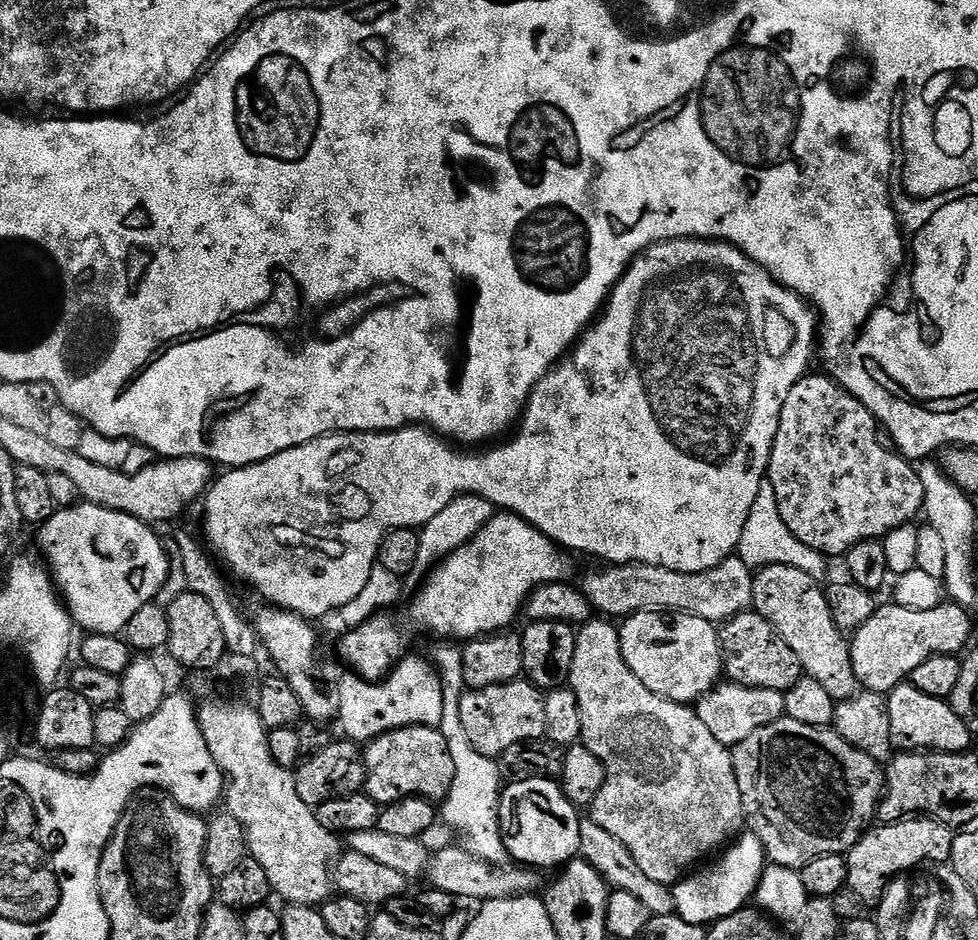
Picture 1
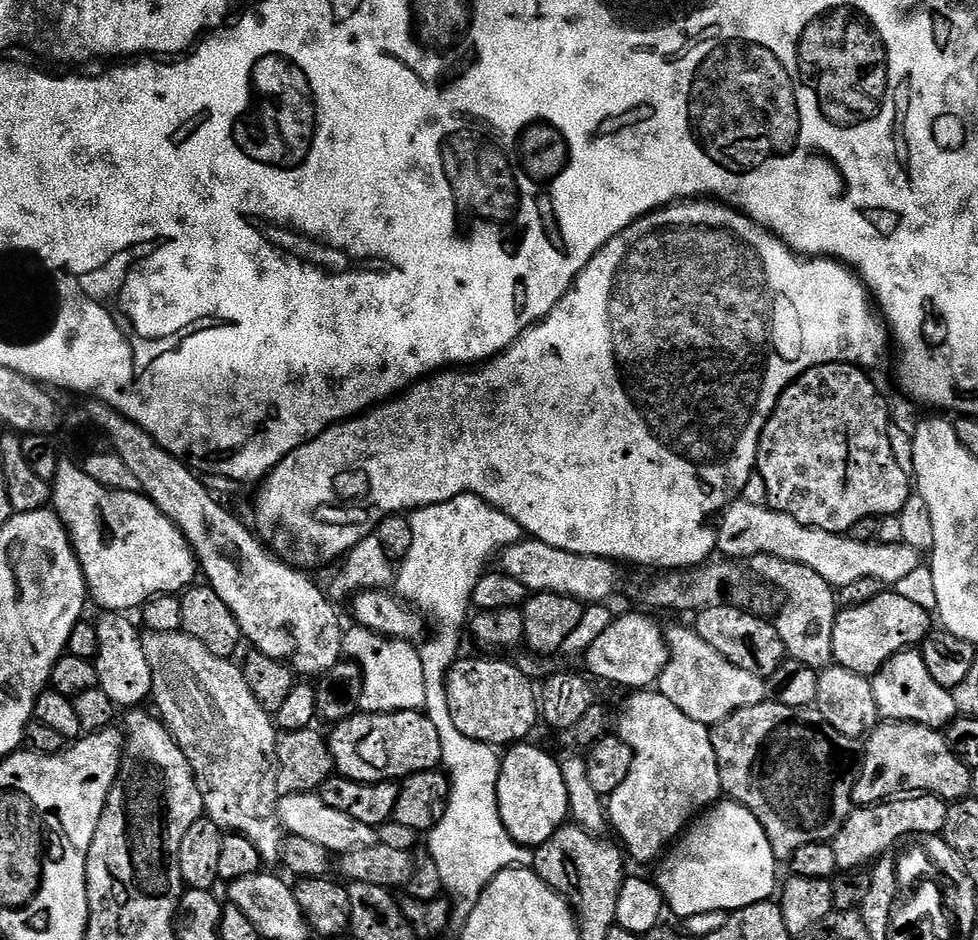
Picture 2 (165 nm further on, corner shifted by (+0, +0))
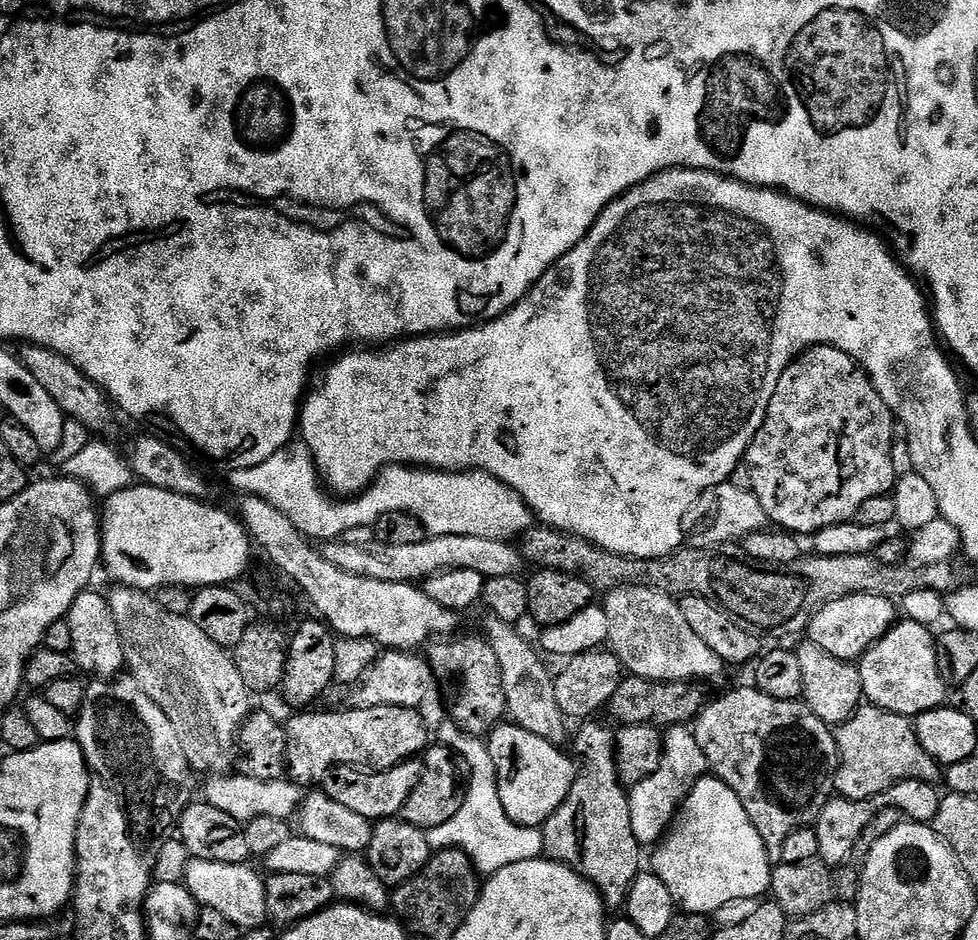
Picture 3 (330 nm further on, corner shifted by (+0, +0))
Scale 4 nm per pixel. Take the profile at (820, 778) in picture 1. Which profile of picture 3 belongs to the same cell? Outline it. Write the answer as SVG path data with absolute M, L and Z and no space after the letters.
M755 686L736 688L733 692L728 692L725 696L718 697L717 700L714 700L714 698L709 699L701 709L700 715L694 721L694 731L698 738L698 746L702 746L702 754L706 754L706 762L708 763L711 775L718 777L719 780L724 780L726 786L730 786L734 790L734 794L738 794L742 806L746 806L746 814L750 814L750 822L754 822L754 830L758 830L758 834L766 846L768 861L773 866L781 863L784 858L784 843L786 842L786 838L790 838L790 834L794 834L794 830L815 825L824 807L834 799L834 793L836 792L836 771L840 765L835 731L833 731L829 724L822 722L822 718L818 718L818 714L814 714L808 709L808 705L800 700L770 698L770 694L762 694L760 689Z

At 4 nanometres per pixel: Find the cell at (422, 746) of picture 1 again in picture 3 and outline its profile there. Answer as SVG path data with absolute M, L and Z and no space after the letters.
M349 706L345 712L312 711L316 710L301 711L286 724L286 776L301 786L319 785L326 770L339 764L365 770L393 768L403 760L419 757L430 744L428 728L419 716L421 713L414 708Z

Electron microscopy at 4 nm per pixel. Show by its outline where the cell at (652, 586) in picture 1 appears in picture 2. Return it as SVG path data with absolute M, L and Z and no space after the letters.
M522 538L499 553L499 571L510 574L510 578L518 578L522 586L528 588L529 593L549 592L573 596L581 604L603 604L611 601L616 587L620 584L620 572L611 560L604 560L600 556L574 554L570 550L558 550L558 546L546 546L546 542L531 538Z

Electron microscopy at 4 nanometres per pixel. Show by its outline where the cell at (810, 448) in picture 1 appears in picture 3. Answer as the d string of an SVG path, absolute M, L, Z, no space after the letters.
M830 344L805 348L778 378L766 418L748 447L746 467L750 470L751 490L762 502L769 521L777 529L808 538L826 526L855 521L858 509L868 499L889 495L898 479L892 461L892 440L888 437L892 424L891 410L882 402L867 372L850 354Z

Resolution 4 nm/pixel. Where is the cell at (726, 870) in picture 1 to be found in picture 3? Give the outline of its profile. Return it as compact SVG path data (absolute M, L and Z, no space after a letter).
M704 776L690 790L680 806L672 827L655 845L651 871L670 890L677 909L708 916L738 898L759 901L769 895L773 864L768 861L766 846L746 814L746 806L724 780Z

